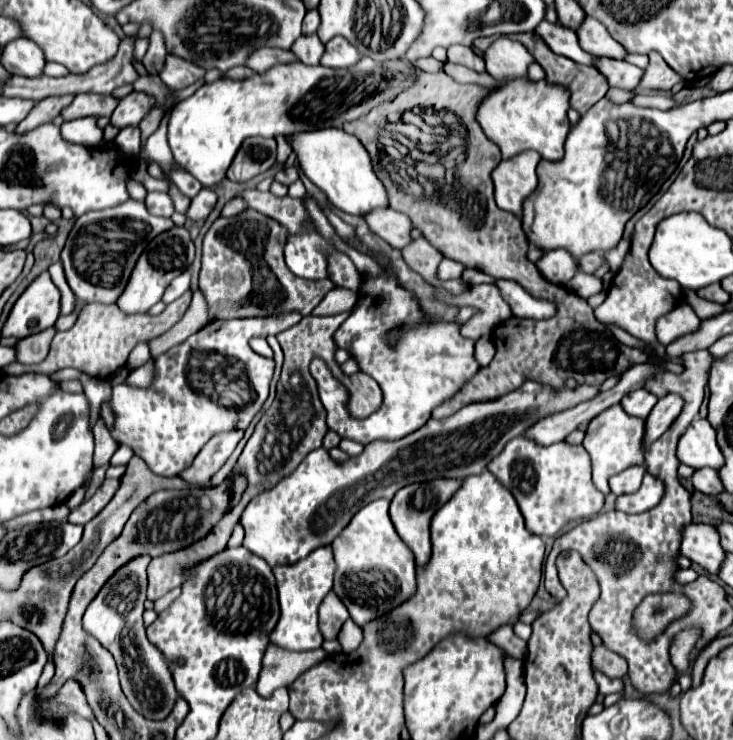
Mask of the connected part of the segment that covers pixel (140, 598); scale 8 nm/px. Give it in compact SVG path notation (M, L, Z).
M140 556L122 566L89 604L82 623L83 627L116 658L122 692L132 704L132 708L136 708L138 714L150 720L162 720L172 710L178 692L174 688L174 680L168 670L166 658L160 654L160 650L152 646L152 642L148 642L146 628L142 624L146 586L148 586L146 576L148 564L150 556Z

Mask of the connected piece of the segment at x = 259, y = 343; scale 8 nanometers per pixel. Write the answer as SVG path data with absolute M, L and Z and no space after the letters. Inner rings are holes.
M253 338L250 341L250 347L257 353L267 358L273 358L273 350L264 338Z

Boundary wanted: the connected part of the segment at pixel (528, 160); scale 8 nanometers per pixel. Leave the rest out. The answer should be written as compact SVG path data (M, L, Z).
M528 150L510 160L502 160L494 168L492 172L494 194L496 194L496 204L502 210L522 216L524 200L538 188L538 176L536 176L538 162L540 154Z

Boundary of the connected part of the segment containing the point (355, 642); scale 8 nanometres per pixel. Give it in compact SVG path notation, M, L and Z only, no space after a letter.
M346 620L340 634L338 634L338 642L342 644L342 650L344 652L352 652L360 646L360 642L364 640L364 634L362 634L362 628L356 626L352 620Z

